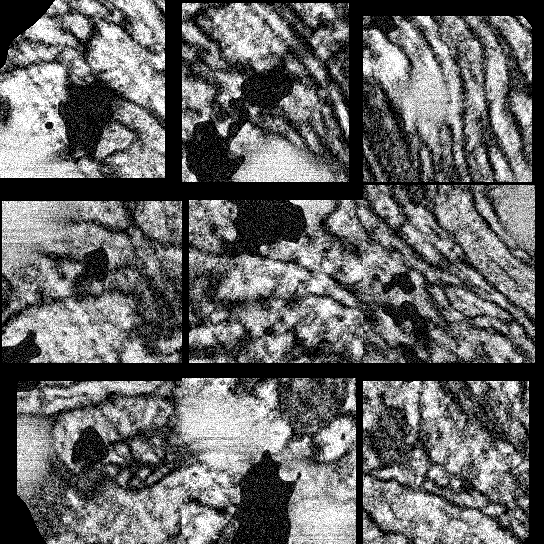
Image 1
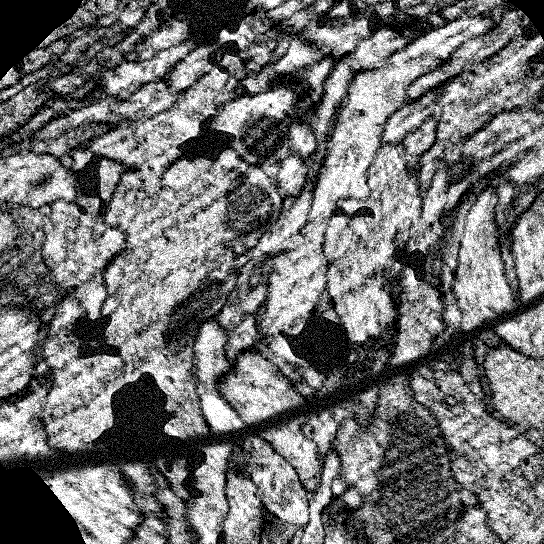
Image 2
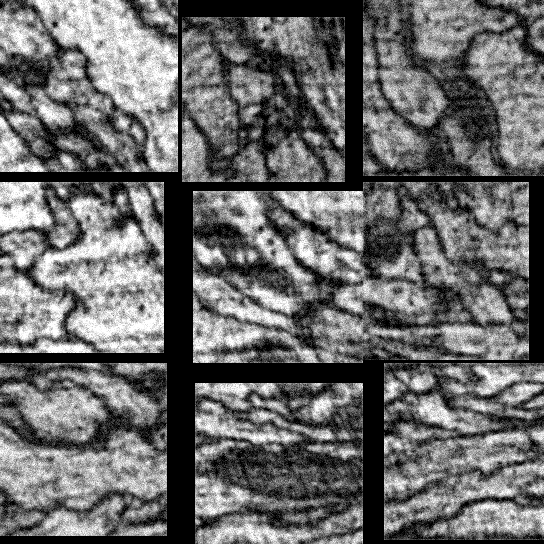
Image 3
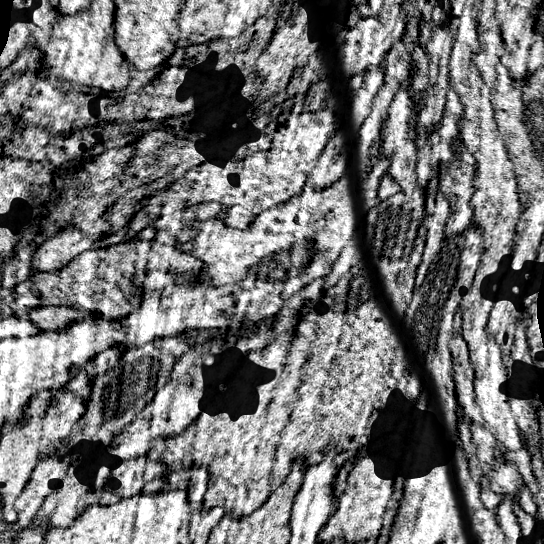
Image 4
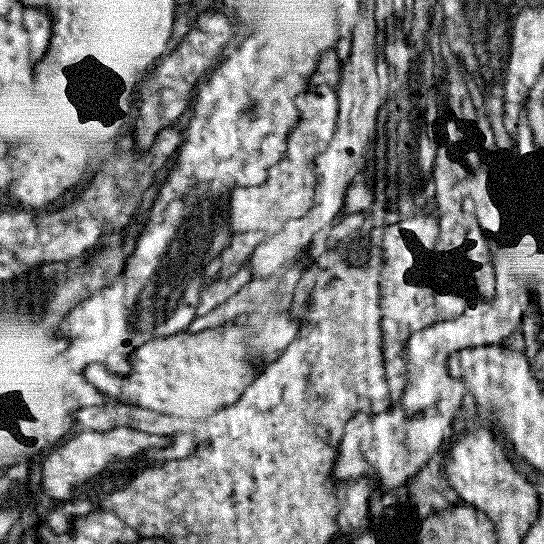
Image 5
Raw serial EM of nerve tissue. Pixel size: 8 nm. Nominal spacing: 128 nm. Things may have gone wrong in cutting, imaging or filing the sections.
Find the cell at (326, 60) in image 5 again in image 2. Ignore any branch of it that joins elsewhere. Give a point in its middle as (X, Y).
(415, 143)

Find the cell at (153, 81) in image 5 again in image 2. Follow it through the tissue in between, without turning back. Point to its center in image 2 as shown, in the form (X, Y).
(480, 287)

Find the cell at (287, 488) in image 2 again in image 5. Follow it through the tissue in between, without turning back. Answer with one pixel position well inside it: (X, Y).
(261, 487)

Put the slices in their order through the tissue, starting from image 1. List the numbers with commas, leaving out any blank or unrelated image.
1, 3, 4, 2, 5

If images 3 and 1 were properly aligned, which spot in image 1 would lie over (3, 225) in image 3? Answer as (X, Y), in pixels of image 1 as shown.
(47, 92)

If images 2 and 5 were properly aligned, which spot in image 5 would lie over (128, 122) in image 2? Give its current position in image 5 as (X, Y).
(497, 275)

